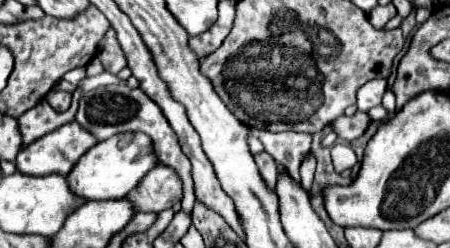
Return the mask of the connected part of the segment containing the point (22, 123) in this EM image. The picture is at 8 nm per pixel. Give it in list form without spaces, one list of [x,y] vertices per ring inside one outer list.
[[[74,91],[72,95],[72,105],[66,113],[56,113],[52,107],[48,107],[48,101],[38,103],[36,107],[32,107],[30,111],[22,113],[16,121],[18,121],[18,131],[22,135],[22,147],[30,145],[32,141],[44,137],[46,133],[58,129],[64,123],[74,121],[76,109],[78,109],[78,99],[80,99],[80,91]]]

